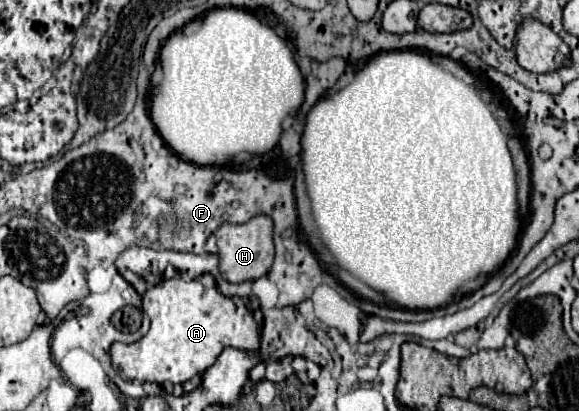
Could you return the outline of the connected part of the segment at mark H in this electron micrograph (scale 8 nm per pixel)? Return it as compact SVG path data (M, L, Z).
M256 215L242 225L222 223L214 233L218 237L218 257L220 257L222 277L230 283L244 283L264 277L274 263L272 231L274 231L274 223L268 215Z

